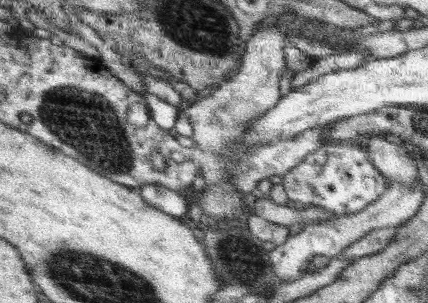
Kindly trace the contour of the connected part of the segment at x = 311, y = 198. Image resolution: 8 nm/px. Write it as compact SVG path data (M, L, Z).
M360 139L325 143L309 154L299 166L281 176L286 196L296 206L317 206L332 211L335 216L355 214L371 205L381 195L381 173Z

